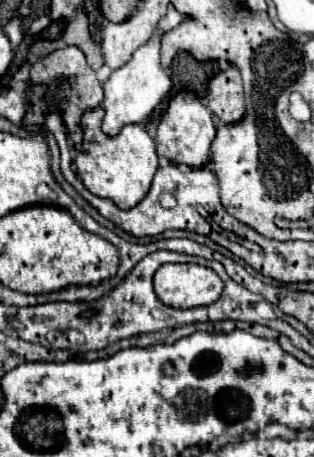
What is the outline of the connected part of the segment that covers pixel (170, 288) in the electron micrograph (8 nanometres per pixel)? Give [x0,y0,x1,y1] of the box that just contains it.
[154,264,224,308]

